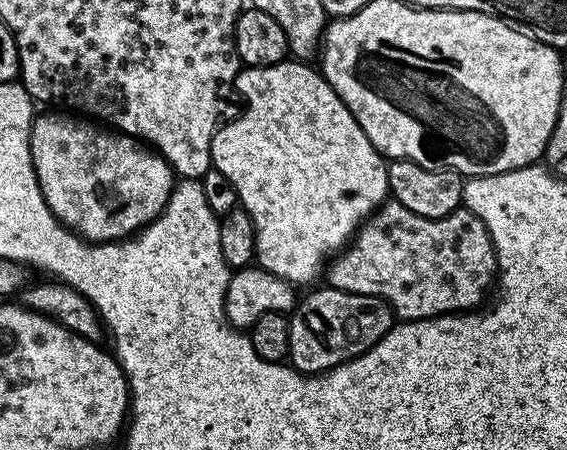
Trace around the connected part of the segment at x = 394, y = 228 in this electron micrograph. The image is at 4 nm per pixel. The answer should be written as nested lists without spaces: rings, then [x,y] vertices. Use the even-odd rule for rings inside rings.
[[[390,198],[386,203],[380,205],[366,219],[366,223],[358,229],[356,235],[351,239],[350,243],[329,261],[328,267],[324,272],[324,280],[331,288],[339,288],[344,292],[351,292],[358,295],[372,295],[378,299],[385,300],[399,321],[404,320],[427,320],[433,316],[449,316],[459,312],[472,312],[479,307],[478,304],[486,296],[486,291],[491,291],[492,285],[496,280],[498,272],[498,254],[494,250],[494,244],[490,240],[488,230],[484,226],[484,222],[480,222],[480,218],[476,214],[472,214],[465,206],[460,206],[452,214],[448,214],[444,218],[437,220],[436,218],[424,218],[420,214],[412,214],[412,210],[408,210],[408,206],[404,206],[399,200]]]

